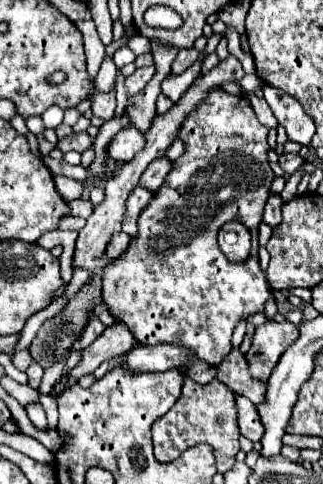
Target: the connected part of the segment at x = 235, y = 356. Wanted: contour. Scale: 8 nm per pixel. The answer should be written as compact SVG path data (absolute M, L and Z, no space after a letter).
M232 350L216 370L218 370L218 380L224 382L234 394L246 396L252 404L260 404L262 398L265 398L267 382L256 382L248 374L246 358L238 350Z

